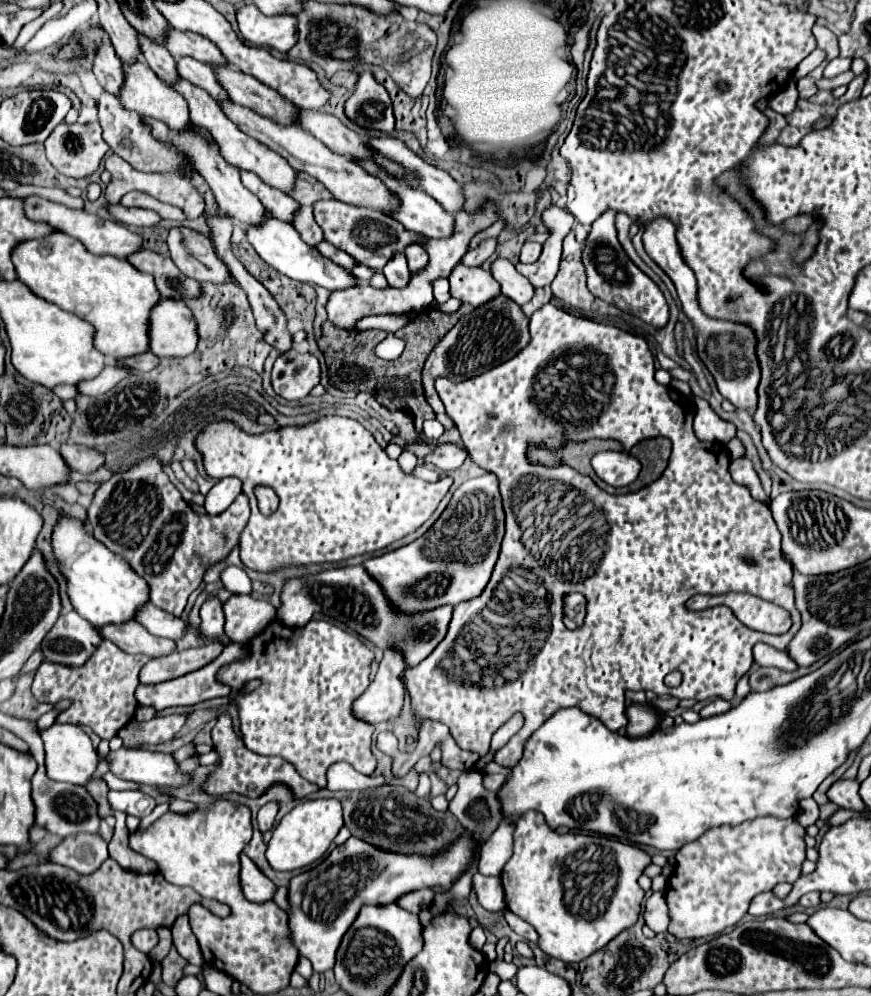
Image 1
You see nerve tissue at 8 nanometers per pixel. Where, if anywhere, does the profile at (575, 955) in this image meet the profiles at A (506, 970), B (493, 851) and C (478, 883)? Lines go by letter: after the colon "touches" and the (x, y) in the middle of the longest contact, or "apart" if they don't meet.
A: apart
B: touches (512, 851)
C: touches (503, 892)

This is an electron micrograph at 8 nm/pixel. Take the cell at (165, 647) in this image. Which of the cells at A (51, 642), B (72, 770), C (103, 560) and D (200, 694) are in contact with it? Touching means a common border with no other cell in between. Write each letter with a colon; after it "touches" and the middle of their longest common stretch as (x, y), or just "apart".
A: touches (100, 634)
B: apart
C: touches (117, 623)
D: apart

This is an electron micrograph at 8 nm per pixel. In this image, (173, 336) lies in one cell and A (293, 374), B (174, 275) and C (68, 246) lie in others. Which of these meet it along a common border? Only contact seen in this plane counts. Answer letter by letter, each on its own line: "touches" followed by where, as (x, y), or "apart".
A: apart
B: touches (173, 299)
C: touches (148, 323)

